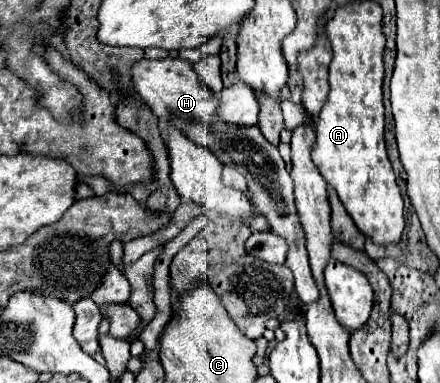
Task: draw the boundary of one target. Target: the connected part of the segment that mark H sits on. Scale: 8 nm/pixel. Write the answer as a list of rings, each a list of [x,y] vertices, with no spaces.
[[[170,56],[164,60],[144,58],[132,66],[132,78],[136,92],[160,120],[176,126],[192,142],[206,146],[206,150],[212,150],[224,166],[236,166],[236,170],[240,170],[240,174],[246,178],[252,206],[266,218],[266,222],[270,224],[270,232],[280,234],[290,246],[284,264],[294,274],[300,300],[304,304],[316,300],[320,292],[308,266],[304,230],[294,206],[294,186],[278,148],[264,138],[258,126],[228,126],[226,122],[220,122],[220,118],[216,118],[218,98],[212,94],[212,90],[208,90],[208,86],[204,86],[204,82],[200,82],[200,76],[188,60]]]

